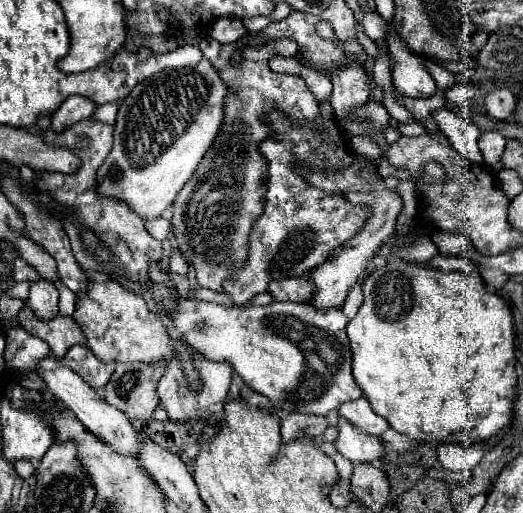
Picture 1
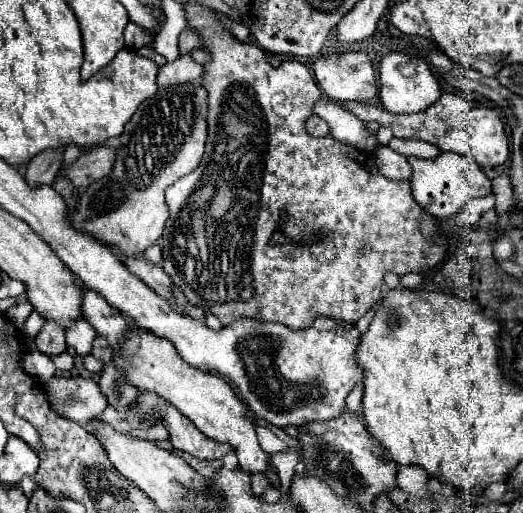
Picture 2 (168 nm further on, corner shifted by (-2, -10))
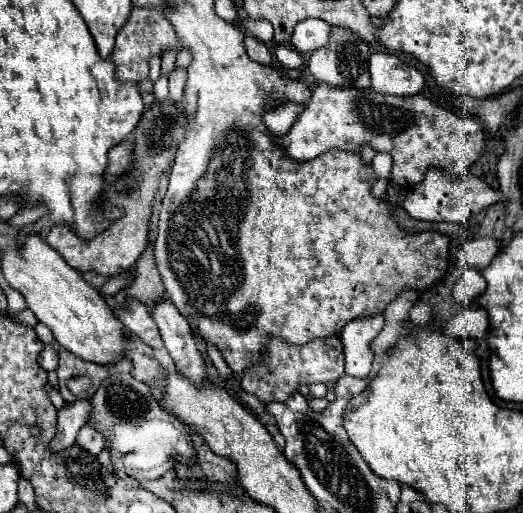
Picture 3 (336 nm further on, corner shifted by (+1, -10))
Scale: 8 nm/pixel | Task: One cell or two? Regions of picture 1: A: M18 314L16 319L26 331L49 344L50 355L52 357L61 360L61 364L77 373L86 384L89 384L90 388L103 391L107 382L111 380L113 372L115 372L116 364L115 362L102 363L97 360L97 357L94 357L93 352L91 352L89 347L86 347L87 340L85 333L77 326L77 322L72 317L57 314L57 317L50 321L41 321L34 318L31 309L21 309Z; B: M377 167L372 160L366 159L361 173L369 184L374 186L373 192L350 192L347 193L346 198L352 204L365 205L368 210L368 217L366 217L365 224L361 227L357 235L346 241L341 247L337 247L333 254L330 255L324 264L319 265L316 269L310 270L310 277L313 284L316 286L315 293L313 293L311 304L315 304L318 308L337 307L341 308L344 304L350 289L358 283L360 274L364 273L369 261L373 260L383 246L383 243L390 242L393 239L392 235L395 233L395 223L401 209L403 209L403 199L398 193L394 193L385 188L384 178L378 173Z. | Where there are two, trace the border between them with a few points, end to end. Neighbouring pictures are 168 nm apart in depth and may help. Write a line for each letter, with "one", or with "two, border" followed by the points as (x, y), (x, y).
A: two, border (86, 345), (75, 344), (59, 359)
B: one

